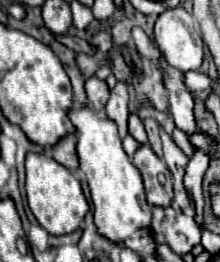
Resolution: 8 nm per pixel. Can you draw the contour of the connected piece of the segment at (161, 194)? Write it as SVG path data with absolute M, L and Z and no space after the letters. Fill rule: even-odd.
M150 144L136 150L132 164L140 170L144 178L148 204L168 208L172 202L172 174L166 164L152 152Z

